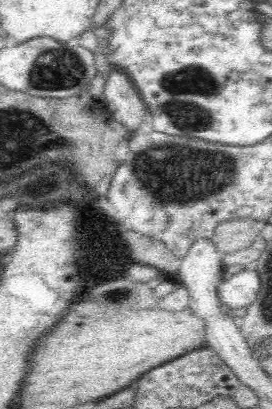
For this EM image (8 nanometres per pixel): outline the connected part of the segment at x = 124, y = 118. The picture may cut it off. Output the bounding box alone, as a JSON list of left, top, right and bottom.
[103,65,146,131]

